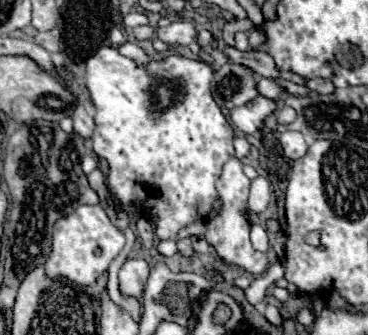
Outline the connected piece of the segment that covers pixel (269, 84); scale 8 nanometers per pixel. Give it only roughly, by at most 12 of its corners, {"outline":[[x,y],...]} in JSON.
{"outline":[[260,78],[258,90],[266,98],[280,98],[286,90],[272,78]]}

